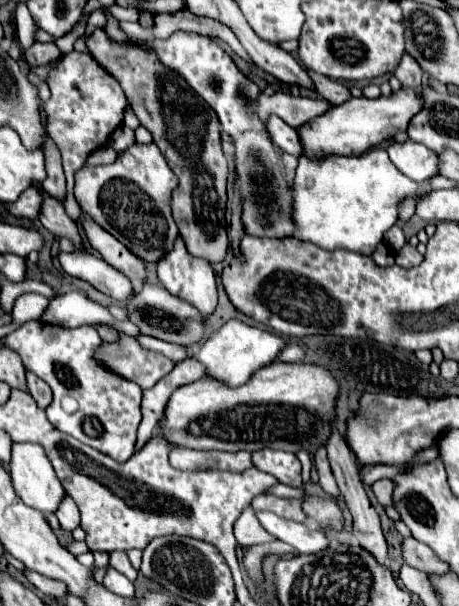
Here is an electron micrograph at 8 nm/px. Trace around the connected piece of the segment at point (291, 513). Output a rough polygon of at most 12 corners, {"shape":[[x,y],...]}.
{"shape":[[270,494],[252,500],[254,510],[268,510],[286,520],[304,522],[302,500],[284,500]]}

